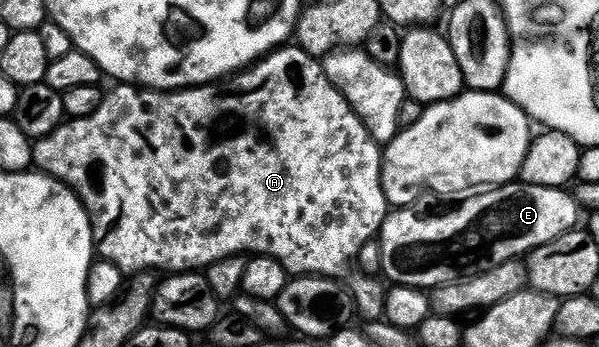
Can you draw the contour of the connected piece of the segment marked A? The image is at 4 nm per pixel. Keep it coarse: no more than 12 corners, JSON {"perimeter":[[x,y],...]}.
{"perimeter":[[305,49],[32,146],[125,275],[344,279],[382,149]]}

